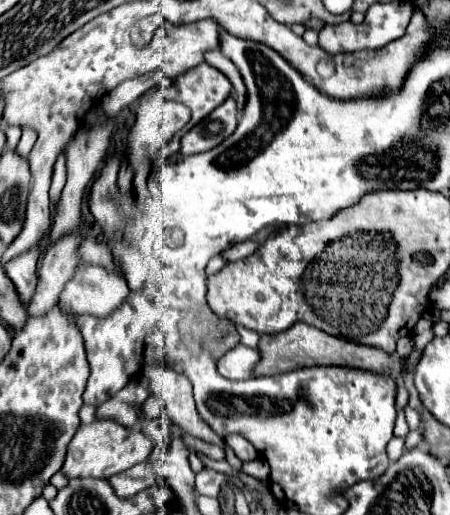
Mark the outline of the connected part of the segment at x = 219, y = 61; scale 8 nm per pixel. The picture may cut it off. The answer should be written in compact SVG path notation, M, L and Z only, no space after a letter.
M219 49L205 53L205 61L207 61L209 65L217 67L217 69L233 83L233 87L235 87L235 99L237 99L237 105L239 105L239 111L241 111L243 105L245 105L245 93L247 93L247 89L245 89L245 85L243 85L243 79L241 79L239 69L237 69Z

